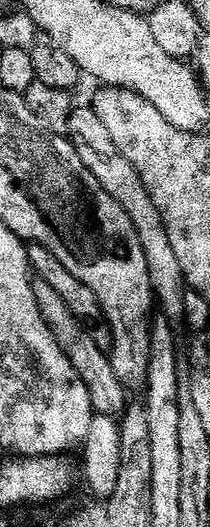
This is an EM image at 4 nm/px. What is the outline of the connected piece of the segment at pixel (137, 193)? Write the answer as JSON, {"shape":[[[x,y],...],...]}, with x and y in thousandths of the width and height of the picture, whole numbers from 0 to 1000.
{"shape":[[[362,201],[338,214],[338,247],[329,250],[338,273],[367,283],[386,306],[481,343],[500,366],[538,374],[614,404],[633,427],[652,435],[652,450],[671,450],[671,472],[690,472],[690,495],[710,510],[719,528],[719,546],[738,550],[738,565],[762,584],[781,583],[790,596],[819,607],[852,609],[876,603],[881,564],[895,546],[881,543],[862,495],[824,472],[824,457],[795,440],[795,423],[776,416],[776,406],[748,397],[729,374],[700,364],[690,343],[652,328],[652,321],[576,290],[557,279],[557,268],[538,268],[519,245],[500,239],[500,230],[429,201]]]}

